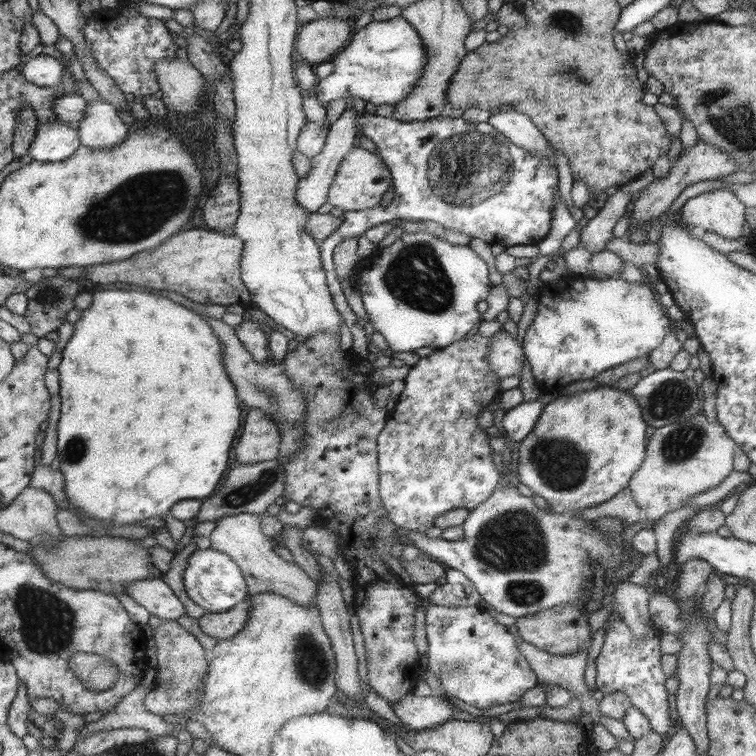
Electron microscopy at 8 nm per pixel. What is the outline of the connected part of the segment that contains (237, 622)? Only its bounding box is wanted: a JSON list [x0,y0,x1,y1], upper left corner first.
[197,598,250,640]

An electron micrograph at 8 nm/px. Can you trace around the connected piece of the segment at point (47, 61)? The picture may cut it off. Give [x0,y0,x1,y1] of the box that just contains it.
[21,54,65,87]

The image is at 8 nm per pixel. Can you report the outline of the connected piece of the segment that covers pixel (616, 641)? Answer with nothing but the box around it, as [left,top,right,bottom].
[595,611,671,738]

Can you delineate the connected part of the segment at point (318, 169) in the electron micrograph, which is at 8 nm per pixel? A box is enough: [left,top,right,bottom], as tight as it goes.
[295,104,357,213]

